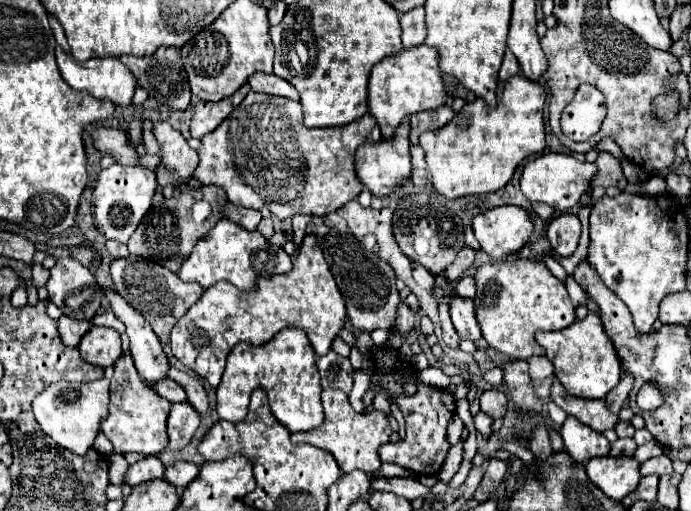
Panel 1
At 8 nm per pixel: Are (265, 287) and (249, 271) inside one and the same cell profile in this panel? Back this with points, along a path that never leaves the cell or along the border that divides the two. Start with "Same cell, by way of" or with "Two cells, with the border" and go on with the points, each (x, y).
Two cells, with the border (224, 281), (231, 282), (236, 288), (239, 288), (239, 291), (249, 292), (255, 290), (257, 279), (271, 278), (272, 276), (288, 272)

